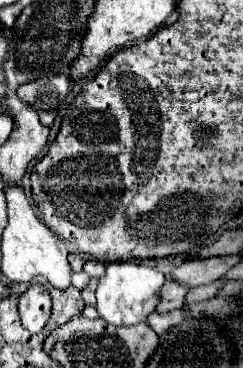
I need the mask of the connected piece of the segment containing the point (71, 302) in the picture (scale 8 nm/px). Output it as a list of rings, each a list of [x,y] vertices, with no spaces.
[[[48,284],[50,288],[50,296],[52,296],[52,316],[50,322],[46,324],[46,334],[50,330],[54,330],[58,324],[64,324],[66,320],[70,320],[72,316],[80,314],[80,308],[84,308],[84,300],[80,298],[80,290],[70,286],[66,290],[60,290],[52,284]]]

